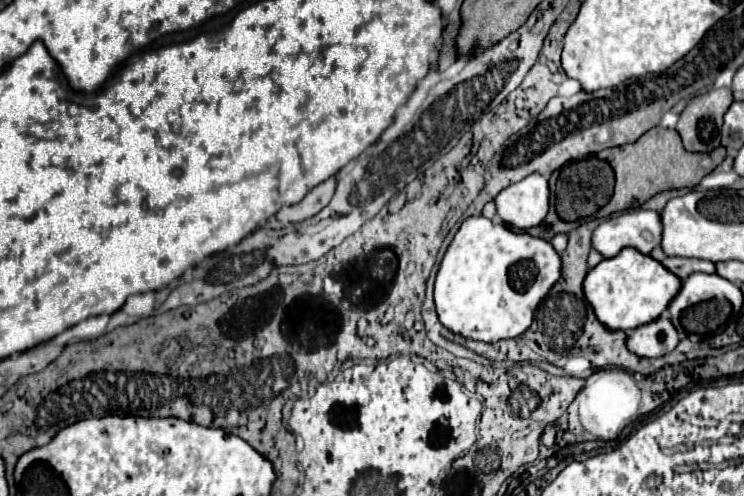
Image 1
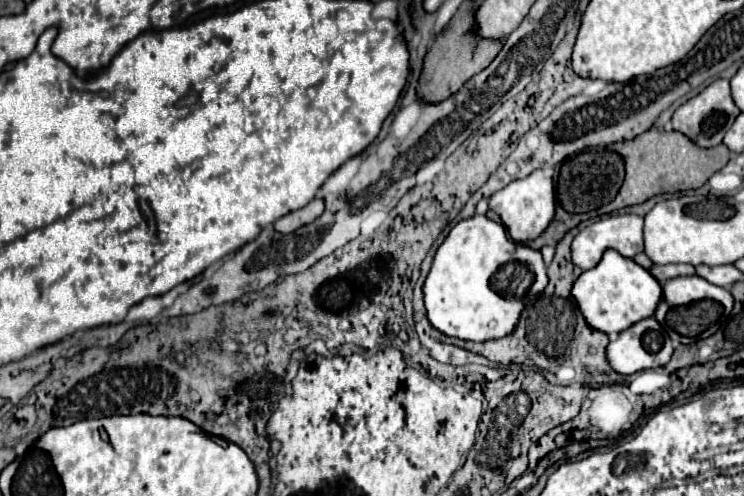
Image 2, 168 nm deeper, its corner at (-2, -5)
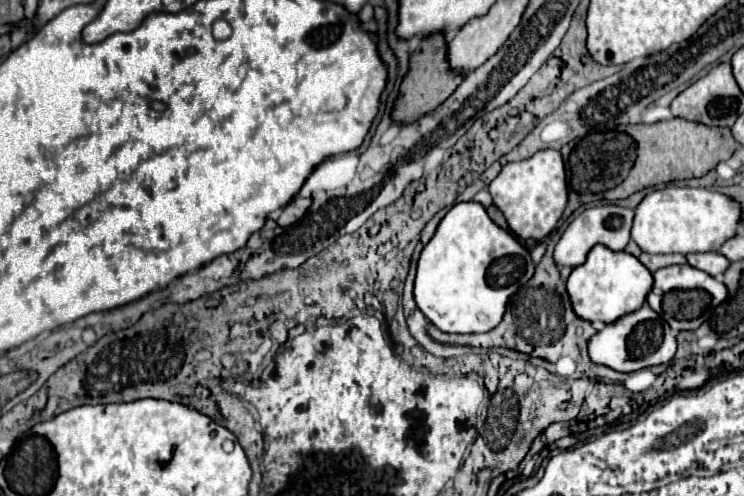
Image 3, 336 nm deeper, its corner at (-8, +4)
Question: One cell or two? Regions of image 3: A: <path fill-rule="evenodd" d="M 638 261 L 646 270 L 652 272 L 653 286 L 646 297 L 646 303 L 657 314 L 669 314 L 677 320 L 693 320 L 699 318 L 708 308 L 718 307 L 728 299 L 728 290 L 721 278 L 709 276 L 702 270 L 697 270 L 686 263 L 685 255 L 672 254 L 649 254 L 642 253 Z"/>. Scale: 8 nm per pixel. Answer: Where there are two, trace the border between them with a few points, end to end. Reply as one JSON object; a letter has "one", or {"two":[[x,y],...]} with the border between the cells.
{"A":{"two":[[685,263],[663,266],[652,273]]}}

